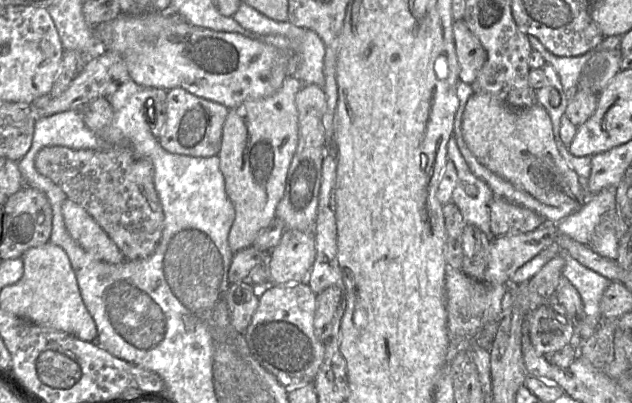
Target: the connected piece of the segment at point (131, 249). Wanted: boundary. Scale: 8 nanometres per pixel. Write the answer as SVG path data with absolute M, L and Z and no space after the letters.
M98 97L78 109L84 124L98 137L99 148L44 147L35 157L35 168L94 218L125 259L145 259L156 250L164 228L164 213L154 185L153 165L135 152L114 127L109 100Z

